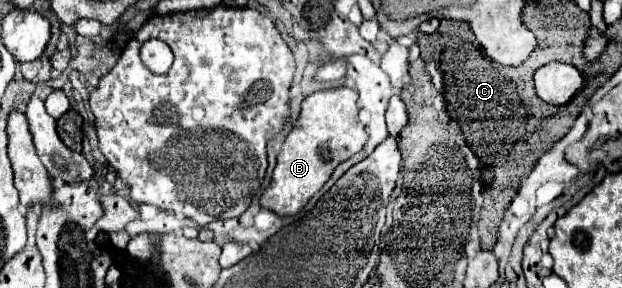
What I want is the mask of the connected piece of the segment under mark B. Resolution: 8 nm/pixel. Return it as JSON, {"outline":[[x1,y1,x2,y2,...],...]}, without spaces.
{"outline":[[342,86,314,92,302,102,298,122,286,136,278,154,272,182,260,198,262,208,268,208,278,216,300,212,308,200,330,180,334,168,364,148,368,134,364,130,364,124,358,120,356,100,358,92,354,88]]}

